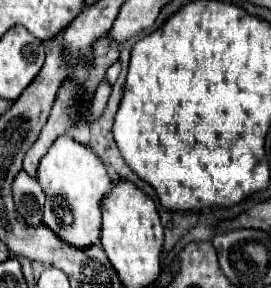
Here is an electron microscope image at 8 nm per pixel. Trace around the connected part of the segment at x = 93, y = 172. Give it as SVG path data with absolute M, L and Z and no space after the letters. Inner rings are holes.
M66 135L58 137L42 157L36 179L46 193L44 225L48 225L48 229L62 241L68 241L68 245L76 245L76 249L86 249L88 245L98 243L102 225L100 203L110 193L112 179L106 173L106 165L92 153L92 149Z

